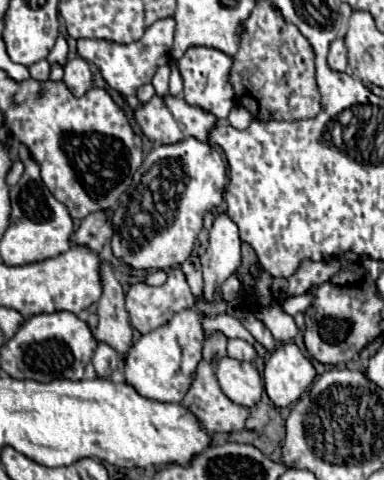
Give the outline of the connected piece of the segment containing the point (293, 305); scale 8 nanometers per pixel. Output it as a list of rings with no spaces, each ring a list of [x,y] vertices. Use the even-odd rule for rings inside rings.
[[[309,289],[309,291],[303,293],[303,295],[289,297],[289,299],[283,303],[283,309],[285,309],[289,315],[295,315],[295,313],[299,313],[299,311],[307,311],[307,309],[311,307],[313,299],[315,299],[315,293],[313,293],[313,289]]]

